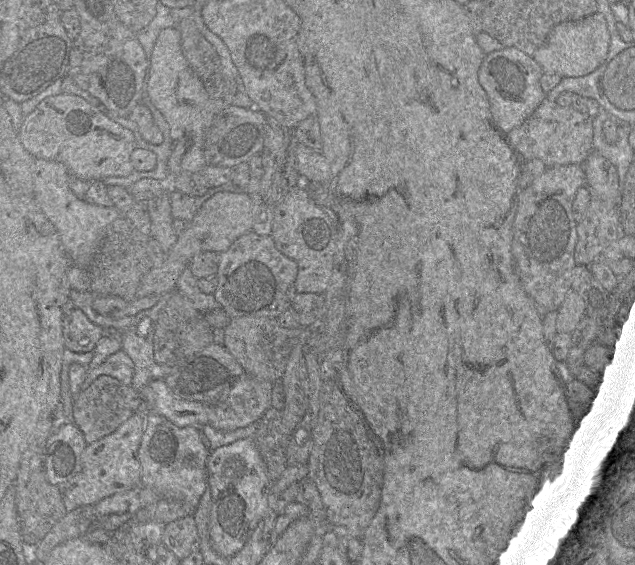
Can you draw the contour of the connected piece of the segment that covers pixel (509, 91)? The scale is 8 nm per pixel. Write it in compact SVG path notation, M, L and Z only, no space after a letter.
M504 47L485 55L478 71L479 83L486 91L497 126L505 133L521 125L546 98L540 85L541 65L515 47Z

